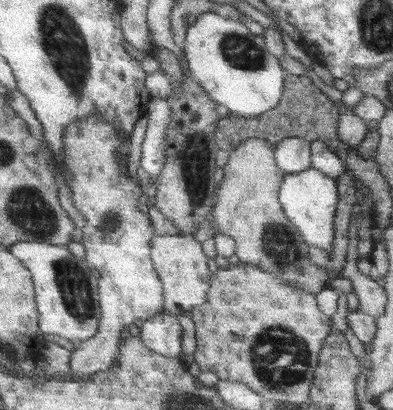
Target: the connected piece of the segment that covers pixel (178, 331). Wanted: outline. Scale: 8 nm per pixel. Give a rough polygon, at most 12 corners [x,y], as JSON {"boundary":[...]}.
{"boundary":[[164,312],[144,322],[141,337],[164,356],[185,357],[185,328]]}

